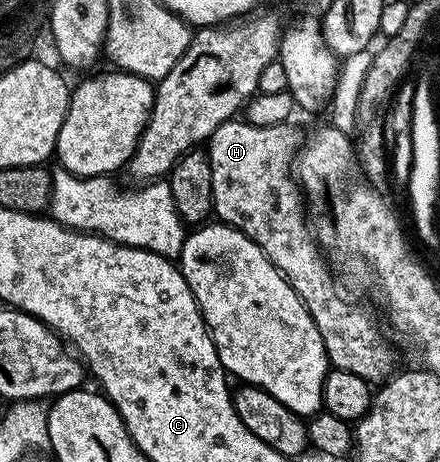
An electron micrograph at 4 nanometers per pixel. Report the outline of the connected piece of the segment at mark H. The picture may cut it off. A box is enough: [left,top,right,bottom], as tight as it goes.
[207,119,389,373]

